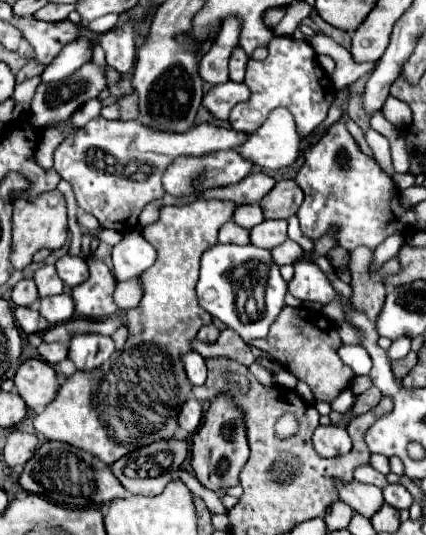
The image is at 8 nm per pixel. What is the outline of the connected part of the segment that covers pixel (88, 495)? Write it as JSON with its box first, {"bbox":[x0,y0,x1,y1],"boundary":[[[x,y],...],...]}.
{"bbox":[19,442,127,508],"boundary":[[[43,442],[35,456],[25,464],[19,484],[25,492],[37,494],[53,504],[67,508],[99,508],[113,498],[125,498],[127,490],[119,484],[107,464],[89,452],[83,452],[65,442]]]}

